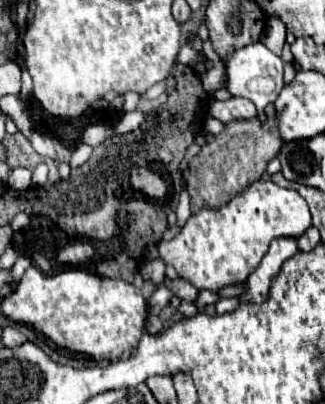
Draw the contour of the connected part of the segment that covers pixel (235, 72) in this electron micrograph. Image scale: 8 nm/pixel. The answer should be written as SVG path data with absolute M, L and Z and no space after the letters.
M256 42L256 44L250 44L250 46L244 46L244 48L236 50L224 62L224 66L226 66L226 90L232 96L242 96L242 98L252 100L256 104L260 122L264 123L266 121L264 113L266 104L274 102L276 96L280 94L282 86L284 86L284 78L282 78L284 60L278 58L274 52L270 52L262 42Z

